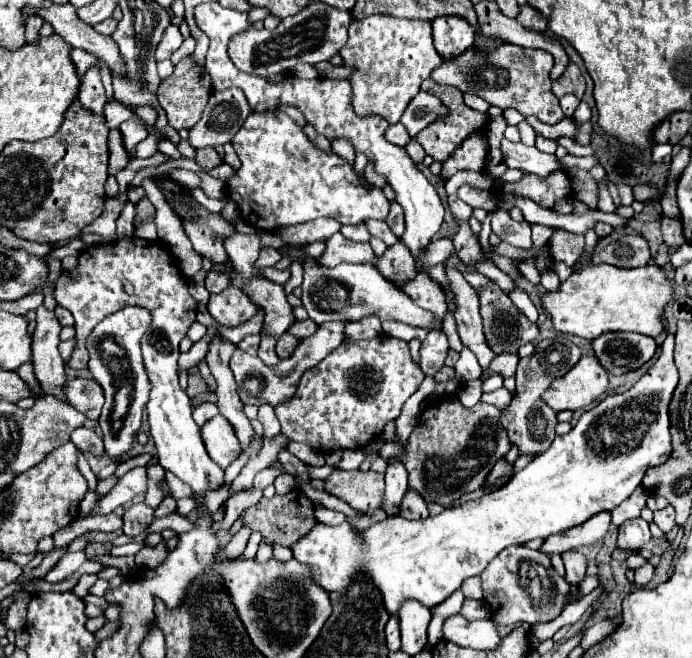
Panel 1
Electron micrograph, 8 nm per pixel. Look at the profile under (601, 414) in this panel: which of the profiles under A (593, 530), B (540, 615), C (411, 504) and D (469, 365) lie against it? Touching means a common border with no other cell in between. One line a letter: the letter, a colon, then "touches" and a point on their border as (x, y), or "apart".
A: touches (577, 525)
B: touches (498, 554)
C: touches (413, 519)
D: apart

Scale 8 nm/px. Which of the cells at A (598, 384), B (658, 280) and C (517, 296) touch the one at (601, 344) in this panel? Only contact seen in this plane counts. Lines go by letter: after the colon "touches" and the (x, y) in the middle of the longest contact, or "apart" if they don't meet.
A: touches (600, 364)
B: touches (623, 331)
C: apart

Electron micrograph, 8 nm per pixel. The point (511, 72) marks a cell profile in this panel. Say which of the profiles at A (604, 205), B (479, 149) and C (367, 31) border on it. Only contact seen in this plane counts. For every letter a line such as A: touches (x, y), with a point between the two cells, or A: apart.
A: apart
B: apart
C: touches (435, 68)

